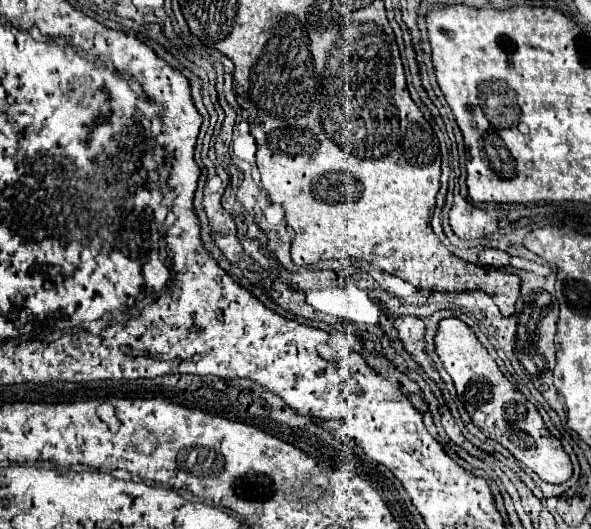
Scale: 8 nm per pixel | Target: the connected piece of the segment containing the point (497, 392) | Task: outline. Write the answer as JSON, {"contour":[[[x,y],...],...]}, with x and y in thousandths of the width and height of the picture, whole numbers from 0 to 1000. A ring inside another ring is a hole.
{"contour":[[[745,607],[738,629],[738,667],[768,716],[775,754],[785,762],[792,784],[829,830],[849,837],[876,871],[910,894],[910,902],[924,913],[958,913],[968,902],[968,871],[951,837],[924,811],[910,773],[900,762],[883,758],[883,743],[846,705],[839,682],[785,607]]]}

